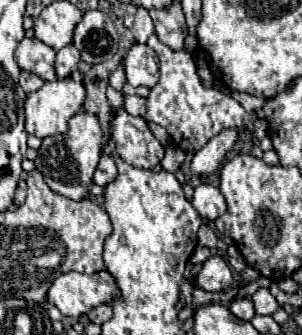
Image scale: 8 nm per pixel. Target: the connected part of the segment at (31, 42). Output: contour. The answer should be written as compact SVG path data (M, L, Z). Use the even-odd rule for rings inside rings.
M24 37L16 49L16 63L20 69L38 75L42 81L56 81L54 69L56 51L34 37Z

